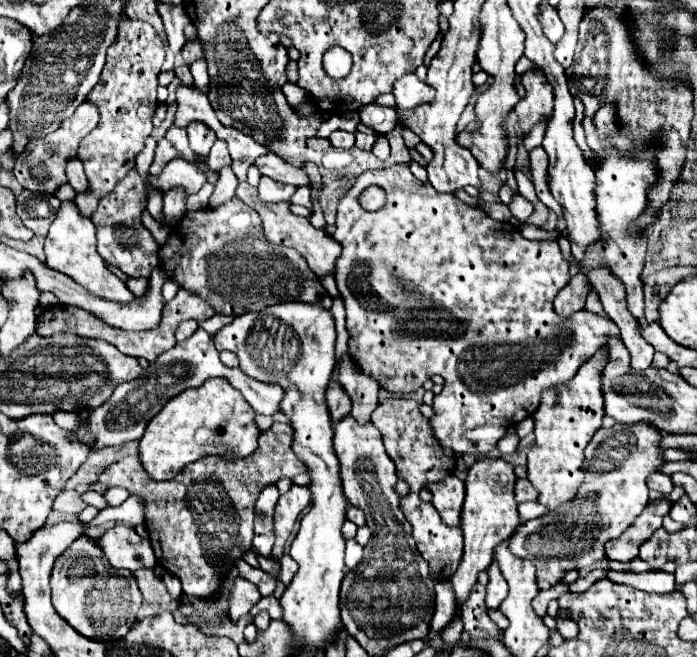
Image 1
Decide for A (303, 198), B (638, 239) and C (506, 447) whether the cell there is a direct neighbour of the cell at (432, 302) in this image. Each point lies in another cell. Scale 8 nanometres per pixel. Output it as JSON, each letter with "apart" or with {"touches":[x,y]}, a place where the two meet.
{"A":"apart","B":{"touches":[556,310]},"C":{"touches":[500,439]}}

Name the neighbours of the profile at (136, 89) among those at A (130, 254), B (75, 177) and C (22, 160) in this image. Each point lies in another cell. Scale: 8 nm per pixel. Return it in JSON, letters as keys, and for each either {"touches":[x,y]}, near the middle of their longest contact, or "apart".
{"A":{"touches":[110,191]},"B":{"touches":[84,173]},"C":{"touches":[91,129]}}

